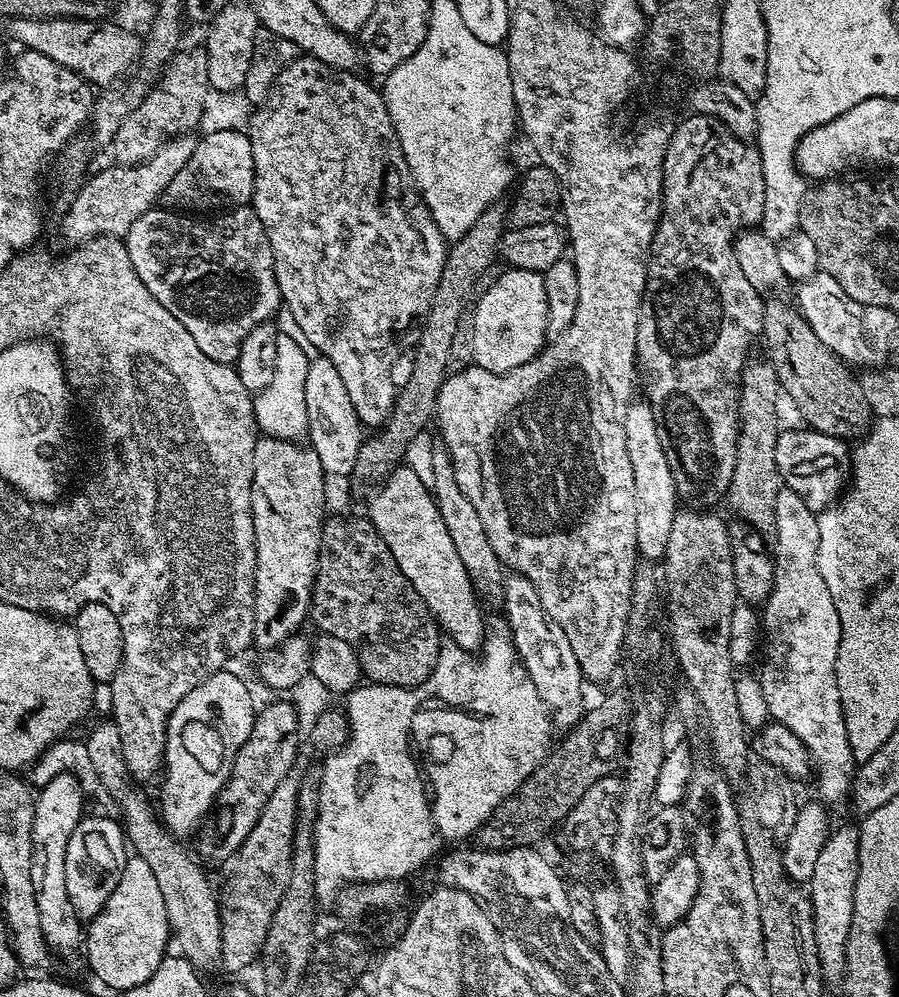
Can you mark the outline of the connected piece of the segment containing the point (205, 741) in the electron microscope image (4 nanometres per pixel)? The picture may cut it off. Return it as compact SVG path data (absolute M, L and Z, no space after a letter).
M229 670L206 678L170 714L164 747L164 781L160 784L158 815L177 838L191 837L209 815L216 797L232 773L234 758L256 721L248 688Z

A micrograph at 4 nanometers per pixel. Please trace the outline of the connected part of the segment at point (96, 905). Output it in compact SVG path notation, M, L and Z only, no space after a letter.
M88 814L80 819L66 848L66 887L81 922L92 921L106 906L107 899L118 886L129 857L130 848L119 819L111 820L101 814Z

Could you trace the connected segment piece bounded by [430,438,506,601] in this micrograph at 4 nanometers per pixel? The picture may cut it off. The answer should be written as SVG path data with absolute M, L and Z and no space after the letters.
M440 438L433 439L434 474L430 478L430 491L436 500L438 514L442 514L442 522L446 522L446 530L454 542L454 550L458 550L458 558L462 558L462 566L466 566L466 574L470 574L472 587L485 601L499 601L504 595L506 569L500 563L498 554L494 554L494 546L490 546L490 538L486 538L486 526L482 526L482 517L466 494L462 494L462 486L458 486L458 477L454 474L454 462L450 458L450 450Z

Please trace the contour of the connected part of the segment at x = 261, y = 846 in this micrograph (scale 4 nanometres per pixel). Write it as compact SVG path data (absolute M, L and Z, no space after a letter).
M299 771L288 773L282 782L278 782L274 794L262 806L262 814L258 814L258 822L254 822L254 830L242 842L239 852L231 861L232 873L228 876L228 889L222 892L220 900L220 929L222 930L222 954L220 955L220 968L228 972L240 972L243 968L254 965L261 959L263 944L266 942L267 931L270 930L271 919L274 918L278 904L286 892L287 883L290 882L291 848L294 846L295 822L298 818L298 792L302 781Z

